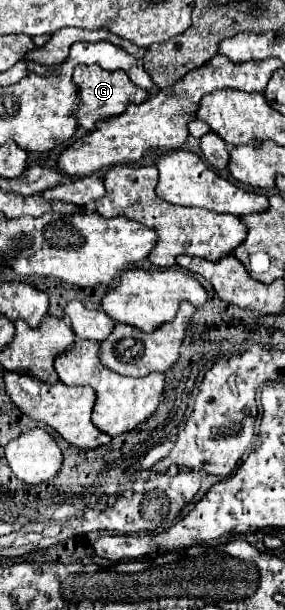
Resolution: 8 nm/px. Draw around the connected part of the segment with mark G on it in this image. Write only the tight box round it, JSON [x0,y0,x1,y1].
[73,65,149,131]

